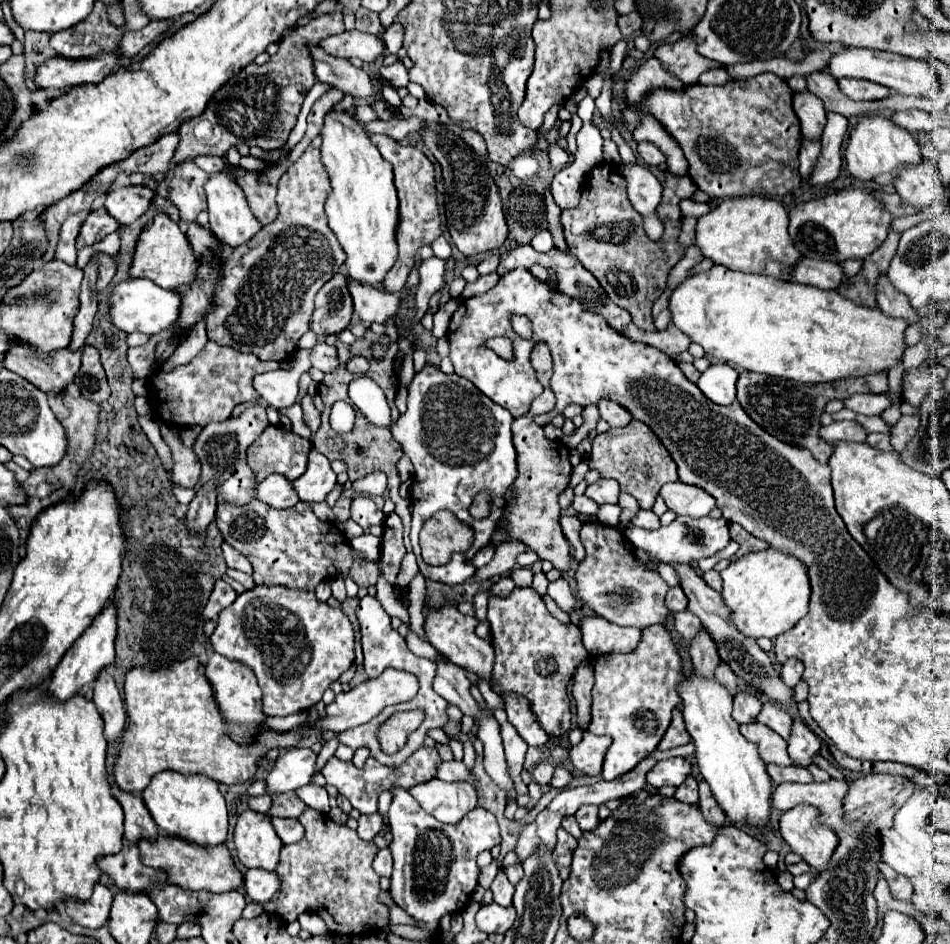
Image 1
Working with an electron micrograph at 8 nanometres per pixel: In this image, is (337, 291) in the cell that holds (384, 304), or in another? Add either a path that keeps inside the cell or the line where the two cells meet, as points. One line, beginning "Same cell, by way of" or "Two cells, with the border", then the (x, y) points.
Two cells, with the border (347, 275), (347, 287), (348, 292), (351, 294), (354, 317)

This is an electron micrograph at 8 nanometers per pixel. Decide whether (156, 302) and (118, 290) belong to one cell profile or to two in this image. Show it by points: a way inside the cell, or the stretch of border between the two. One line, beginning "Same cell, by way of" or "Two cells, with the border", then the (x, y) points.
Same cell, by way of (136, 293)

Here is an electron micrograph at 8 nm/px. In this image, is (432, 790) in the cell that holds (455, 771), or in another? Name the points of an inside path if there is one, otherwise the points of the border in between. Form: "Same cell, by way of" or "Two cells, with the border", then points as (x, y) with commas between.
Two cells, with the border (436, 778), (439, 778), (441, 781), (446, 782), (467, 782), (468, 784), (472, 785), (472, 788), (475, 788), (476, 794), (479, 797)

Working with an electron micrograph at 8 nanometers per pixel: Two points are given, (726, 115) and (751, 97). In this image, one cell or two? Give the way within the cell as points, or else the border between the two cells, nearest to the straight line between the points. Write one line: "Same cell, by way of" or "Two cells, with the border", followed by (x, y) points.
Same cell, by way of (731, 111)

